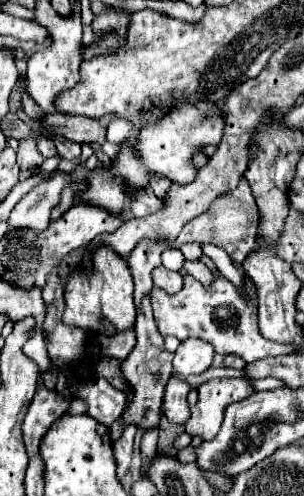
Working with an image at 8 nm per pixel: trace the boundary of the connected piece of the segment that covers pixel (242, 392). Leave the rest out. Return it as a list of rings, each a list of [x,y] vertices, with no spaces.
[[[225,377],[203,383],[199,389],[199,401],[191,407],[191,417],[185,423],[189,435],[199,435],[203,441],[211,441],[223,423],[227,405],[249,397],[255,389],[249,379]]]

